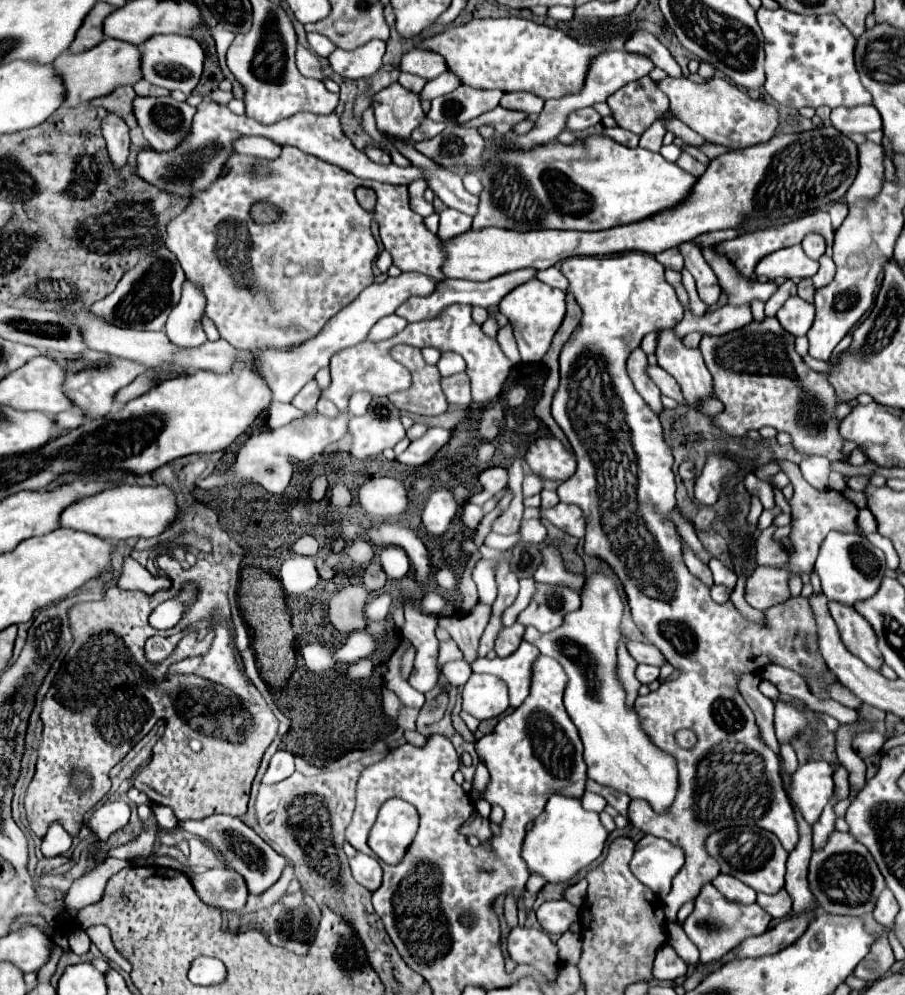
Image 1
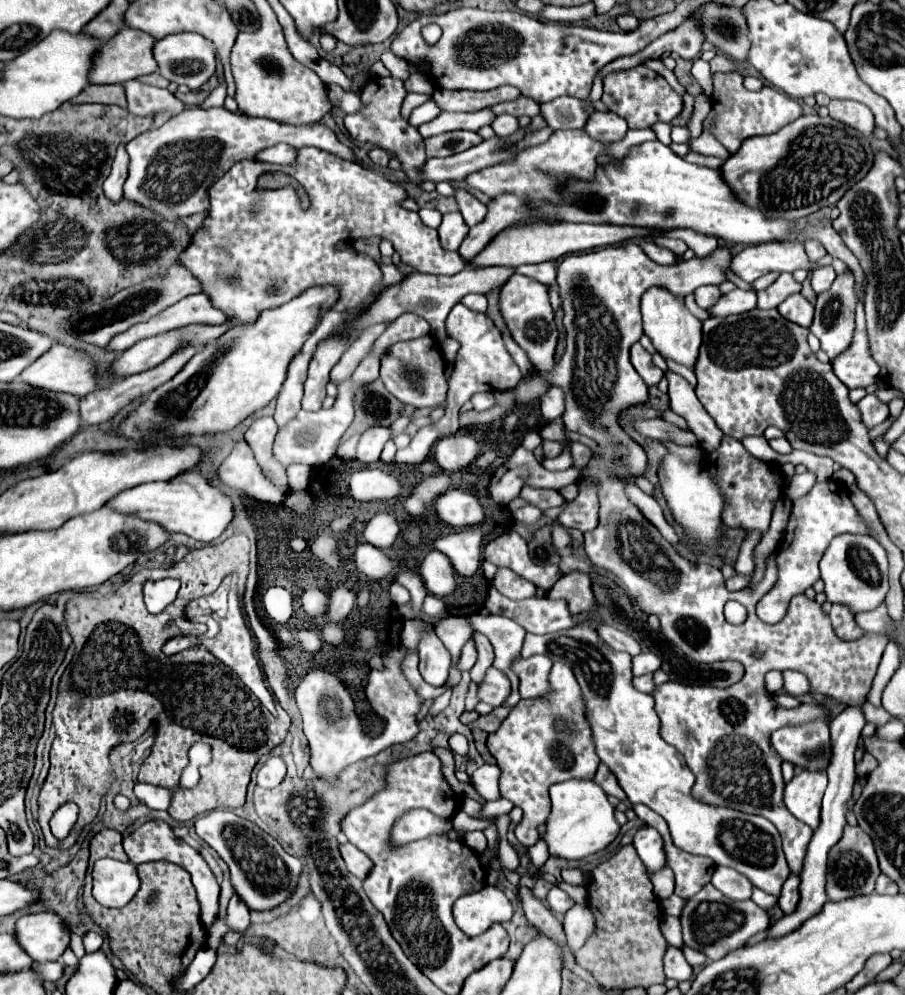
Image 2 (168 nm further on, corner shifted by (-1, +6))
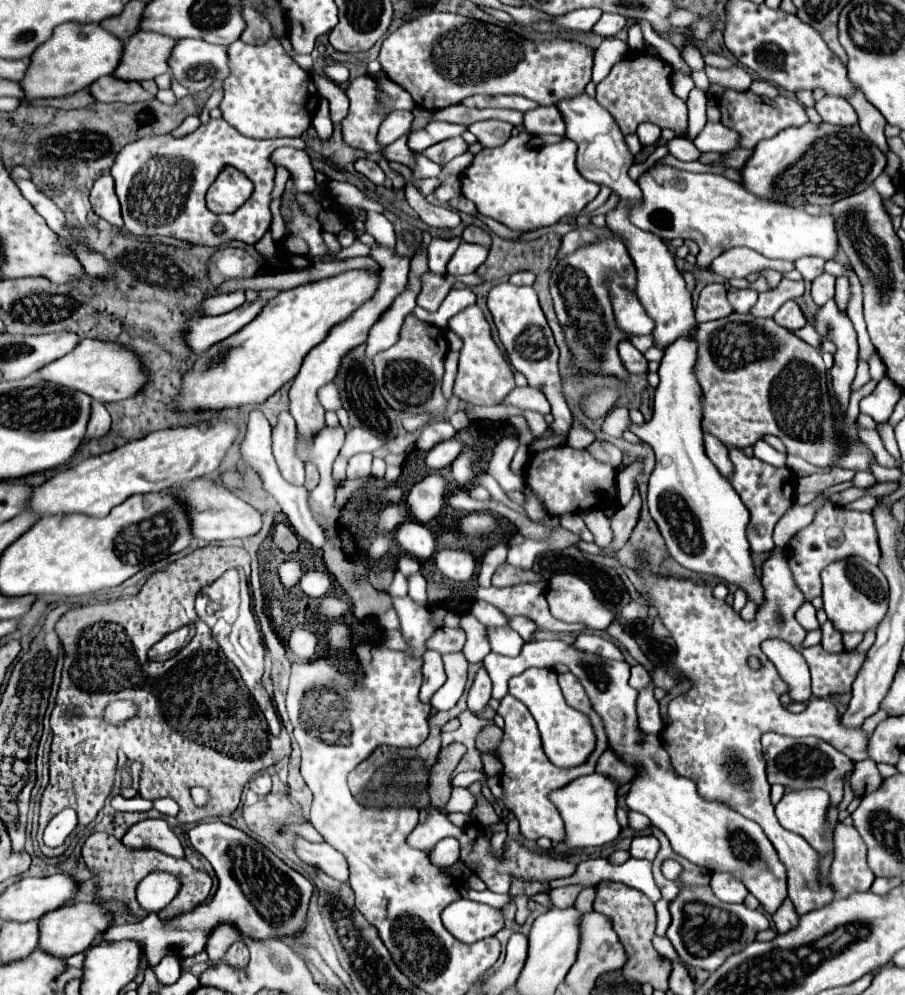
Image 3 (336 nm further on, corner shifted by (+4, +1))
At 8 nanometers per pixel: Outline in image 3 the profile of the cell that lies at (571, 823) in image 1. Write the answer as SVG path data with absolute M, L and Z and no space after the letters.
M589 774L575 778L563 788L549 794L549 800L557 806L565 824L565 846L567 848L589 848L613 842L619 836L619 822L615 818L617 810L617 784L603 774Z

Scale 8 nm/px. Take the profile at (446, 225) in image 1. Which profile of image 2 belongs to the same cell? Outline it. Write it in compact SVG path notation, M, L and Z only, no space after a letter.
M458 211L446 213L442 217L442 225L438 227L438 235L440 235L440 243L446 251L456 251L460 247L460 243L464 241L464 237L468 235L468 225L464 223L464 219Z

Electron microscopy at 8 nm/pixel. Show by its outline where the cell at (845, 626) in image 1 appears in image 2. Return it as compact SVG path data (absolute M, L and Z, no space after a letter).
M832 605L830 621L832 621L834 633L842 641L856 641L856 639L860 639L864 635L864 631L860 631L858 625L854 623L854 615L850 613L850 609L844 607L844 605Z

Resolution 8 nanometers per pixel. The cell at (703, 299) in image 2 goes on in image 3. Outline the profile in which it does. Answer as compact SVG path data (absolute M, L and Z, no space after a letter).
M709 284L701 290L699 300L697 300L697 310L695 310L697 322L717 320L717 318L723 318L731 312L733 310L727 302L727 290L723 284Z

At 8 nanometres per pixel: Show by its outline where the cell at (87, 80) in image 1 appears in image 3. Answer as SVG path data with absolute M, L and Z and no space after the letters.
M135 32L131 38L127 38L123 42L123 56L119 66L115 68L113 76L119 80L127 80L127 82L143 82L143 80L153 80L159 74L169 72L167 66L167 58L171 54L171 46L175 46L173 38L167 38L163 34L155 34L155 32Z

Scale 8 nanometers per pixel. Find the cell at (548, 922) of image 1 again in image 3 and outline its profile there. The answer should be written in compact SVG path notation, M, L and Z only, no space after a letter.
M565 886L565 888L553 888L549 890L549 898L551 898L551 904L553 908L569 908L573 906L577 894L581 892L581 886Z

